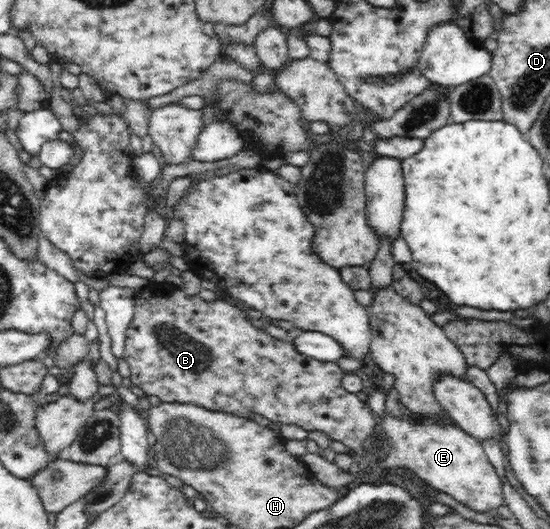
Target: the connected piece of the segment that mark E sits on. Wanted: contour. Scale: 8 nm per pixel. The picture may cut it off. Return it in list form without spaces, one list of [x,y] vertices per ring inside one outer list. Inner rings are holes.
[[[387,413],[382,414],[382,417],[379,418],[378,425],[390,439],[390,453],[384,459],[382,465],[384,469],[392,467],[410,469],[420,477],[422,482],[426,482],[427,485],[435,490],[442,491],[442,493],[448,493],[458,503],[478,513],[485,513],[504,506],[503,482],[499,478],[499,474],[496,473],[495,466],[484,454],[482,443],[466,434],[456,425],[442,427],[438,424],[424,424],[417,420],[408,422],[406,417],[394,418],[388,416]]]

